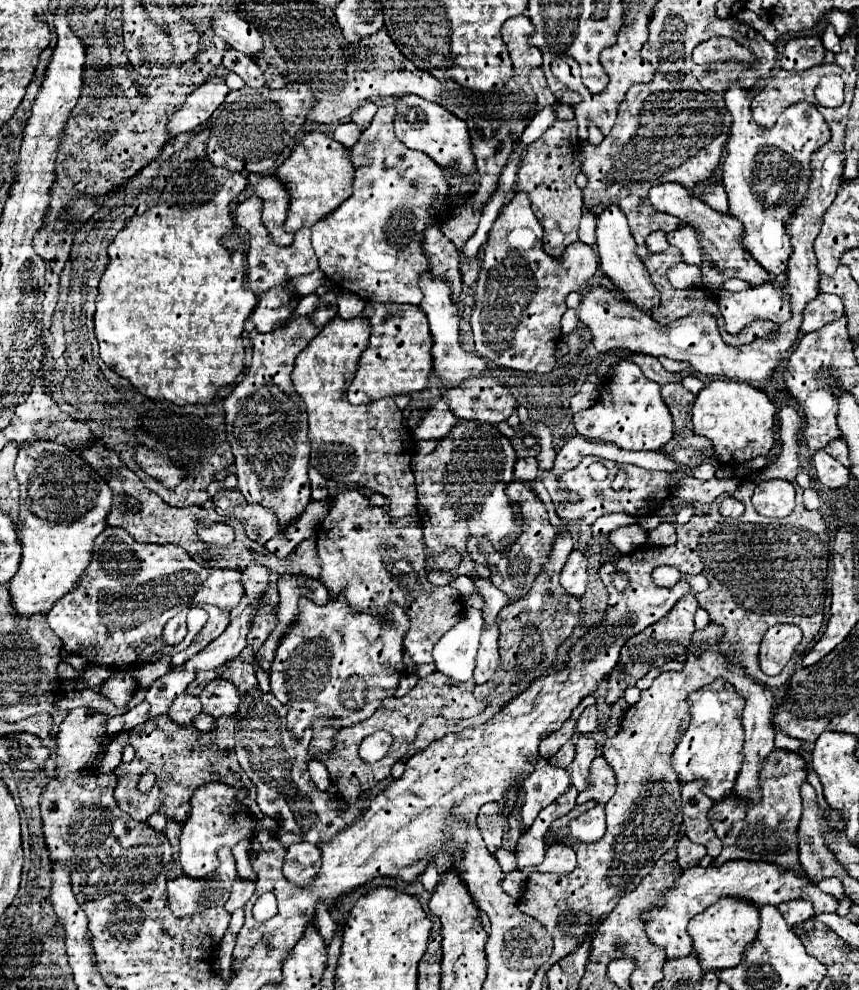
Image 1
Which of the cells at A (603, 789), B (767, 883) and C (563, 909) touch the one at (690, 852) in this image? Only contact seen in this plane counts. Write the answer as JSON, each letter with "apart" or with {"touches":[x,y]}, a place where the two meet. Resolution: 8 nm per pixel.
{"A":"apart","B":{"touches":[691,867]},"C":{"touches":[677,840]}}

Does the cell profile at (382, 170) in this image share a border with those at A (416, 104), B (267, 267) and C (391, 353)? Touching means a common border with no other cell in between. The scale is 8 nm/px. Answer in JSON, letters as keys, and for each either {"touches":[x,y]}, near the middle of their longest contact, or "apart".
{"A":{"touches":[405,145]},"B":{"touches":[314,249]},"C":{"touches":[393,301]}}

